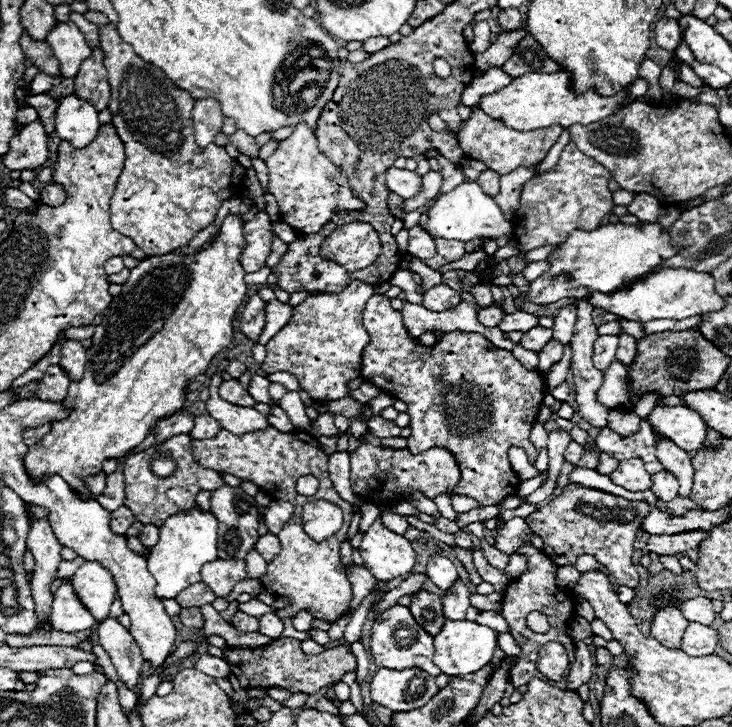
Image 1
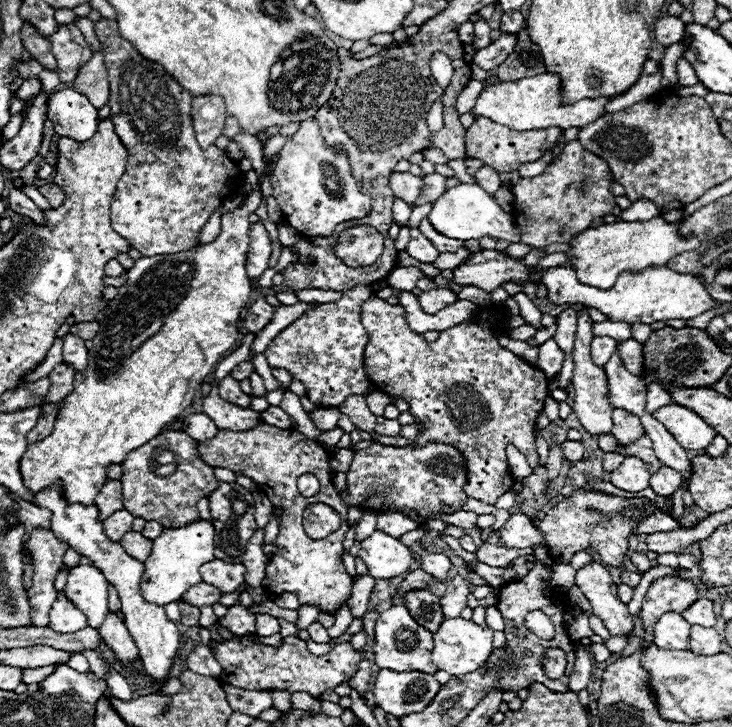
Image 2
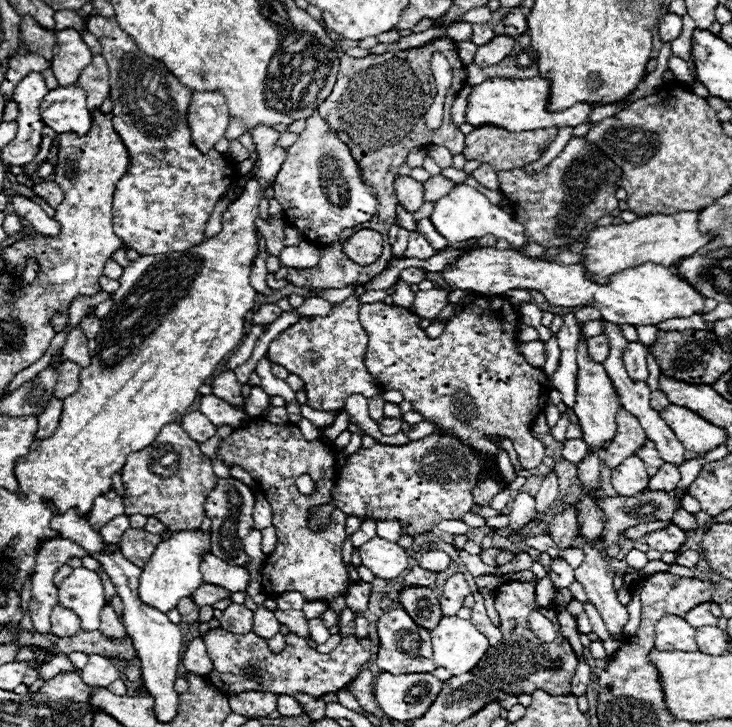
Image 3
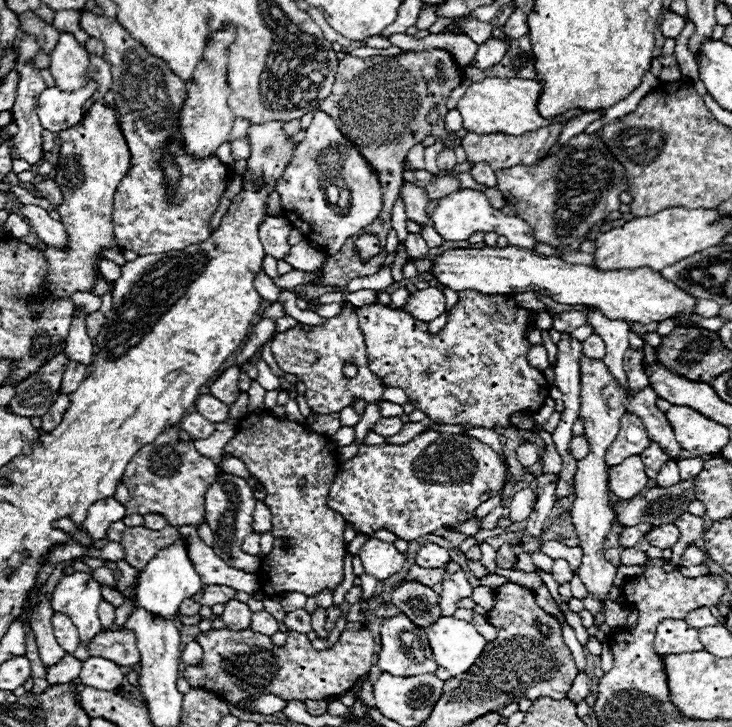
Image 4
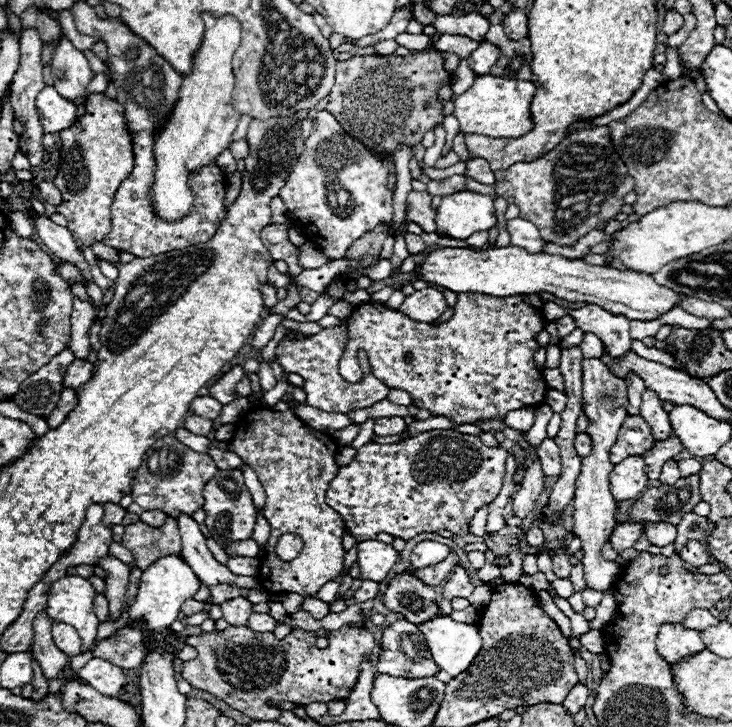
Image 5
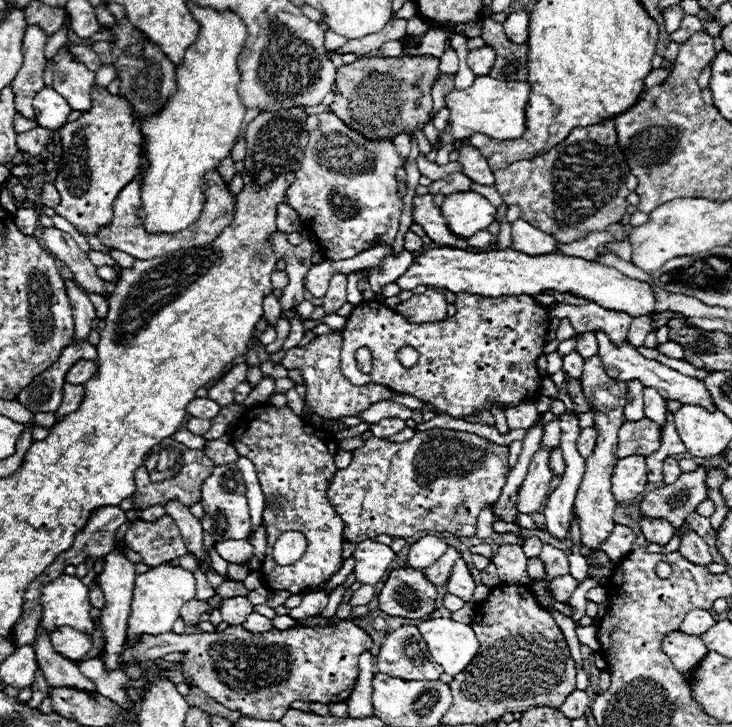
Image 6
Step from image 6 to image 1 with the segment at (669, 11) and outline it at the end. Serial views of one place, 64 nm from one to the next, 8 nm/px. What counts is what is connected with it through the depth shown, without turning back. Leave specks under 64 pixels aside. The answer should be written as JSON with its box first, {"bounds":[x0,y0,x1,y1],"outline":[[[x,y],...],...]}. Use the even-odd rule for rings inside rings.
{"bounds":[654,18,682,52],"outline":[[[660,18],[656,22],[656,28],[654,28],[654,40],[660,48],[668,50],[668,52],[674,52],[682,40],[682,34],[680,34],[680,26],[678,26],[678,20],[674,18]]]}

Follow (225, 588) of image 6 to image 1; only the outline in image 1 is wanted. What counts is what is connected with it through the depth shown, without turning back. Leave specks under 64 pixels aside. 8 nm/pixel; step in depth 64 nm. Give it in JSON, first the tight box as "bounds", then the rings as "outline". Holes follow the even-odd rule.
{"bounds":[176,584,216,608],"outline":[[[192,584],[188,586],[184,592],[180,592],[176,596],[176,602],[182,608],[192,608],[192,606],[202,606],[202,604],[212,604],[216,600],[216,596],[212,596],[212,592],[208,592],[208,588],[204,588],[204,584]]]}

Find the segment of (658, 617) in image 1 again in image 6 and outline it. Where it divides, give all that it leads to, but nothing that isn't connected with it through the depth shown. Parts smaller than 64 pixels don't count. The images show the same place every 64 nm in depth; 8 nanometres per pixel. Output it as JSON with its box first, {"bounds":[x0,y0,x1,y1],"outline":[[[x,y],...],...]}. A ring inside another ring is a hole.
{"bounds":[662,630,708,674],"outline":[[[680,630],[670,632],[662,640],[662,650],[682,674],[686,674],[690,668],[696,668],[698,662],[708,654],[708,648],[700,636],[688,636]]]}

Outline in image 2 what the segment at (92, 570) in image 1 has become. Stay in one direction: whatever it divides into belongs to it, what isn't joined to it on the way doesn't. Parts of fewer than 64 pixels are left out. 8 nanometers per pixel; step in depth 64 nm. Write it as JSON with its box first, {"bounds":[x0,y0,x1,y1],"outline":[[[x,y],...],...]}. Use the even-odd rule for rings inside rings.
{"bounds":[64,566,108,628],"outline":[[[96,566],[72,568],[64,592],[88,616],[88,626],[98,628],[104,622],[108,612],[108,580]]]}

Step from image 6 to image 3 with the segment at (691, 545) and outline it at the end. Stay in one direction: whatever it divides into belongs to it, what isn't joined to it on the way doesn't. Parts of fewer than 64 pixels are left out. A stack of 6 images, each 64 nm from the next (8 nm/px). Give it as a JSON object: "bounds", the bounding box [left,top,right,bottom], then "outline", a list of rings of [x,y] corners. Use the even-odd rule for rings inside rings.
{"bounds":[678,550,700,568],"outline":[[[694,550],[682,552],[682,554],[678,556],[678,564],[680,564],[680,566],[686,566],[686,568],[694,568],[698,562],[700,562],[700,554],[694,552]]]}

